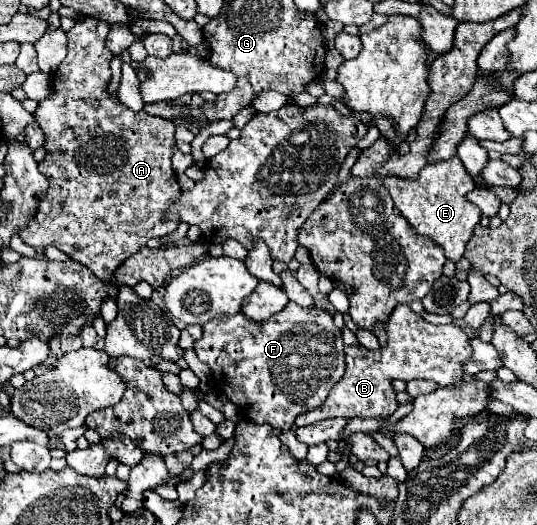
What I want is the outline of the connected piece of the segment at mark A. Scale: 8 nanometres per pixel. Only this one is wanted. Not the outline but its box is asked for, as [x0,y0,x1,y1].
[19,17,181,281]

